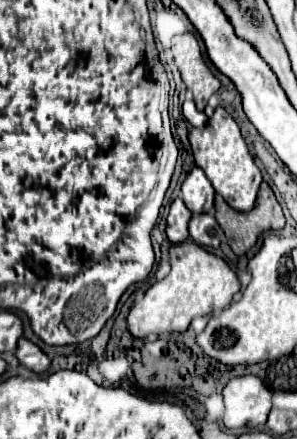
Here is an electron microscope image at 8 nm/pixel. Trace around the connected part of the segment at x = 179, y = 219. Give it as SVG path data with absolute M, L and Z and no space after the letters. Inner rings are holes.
M174 199L170 213L168 213L168 223L166 223L166 235L170 243L184 243L188 241L188 221L190 221L190 211L184 205L182 199Z

